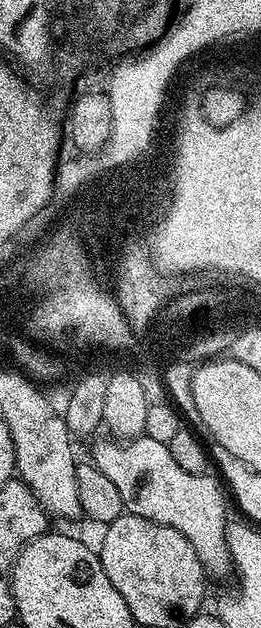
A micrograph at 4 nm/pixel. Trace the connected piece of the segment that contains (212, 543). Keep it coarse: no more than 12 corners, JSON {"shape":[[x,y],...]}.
{"shape":[[101,440],[91,462],[128,515],[179,530],[210,577],[230,575],[222,481],[168,443]]}

